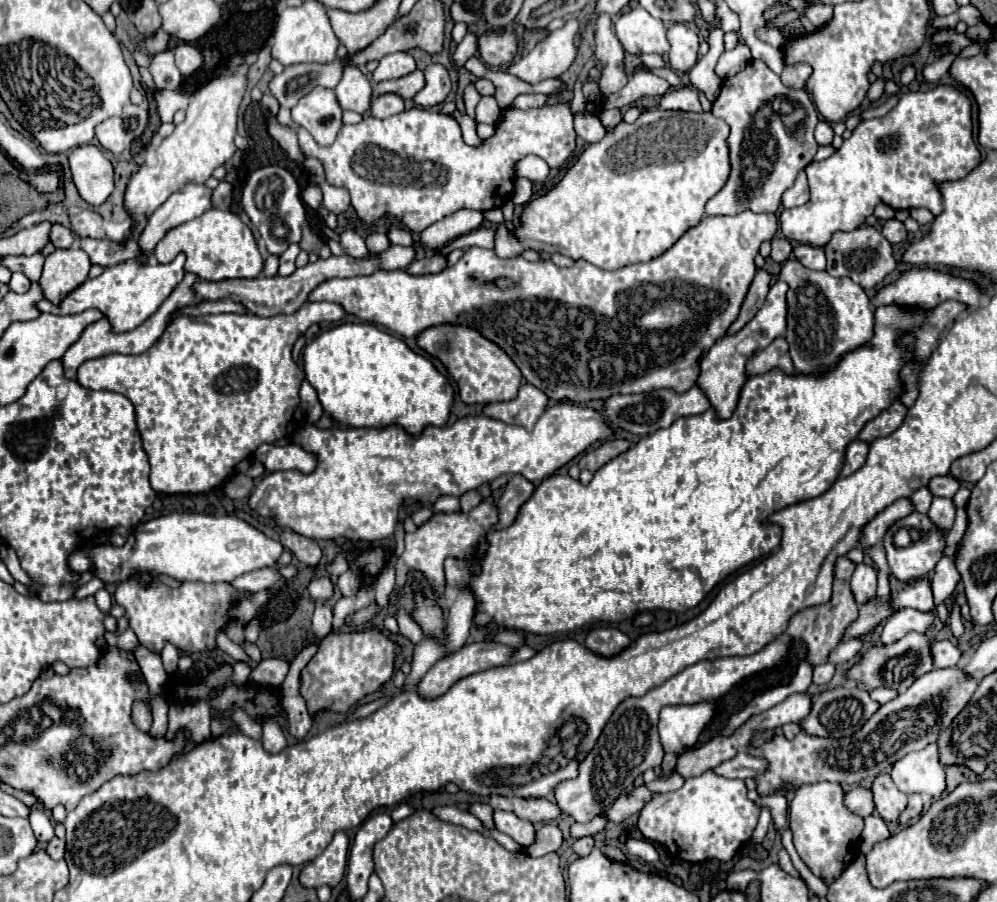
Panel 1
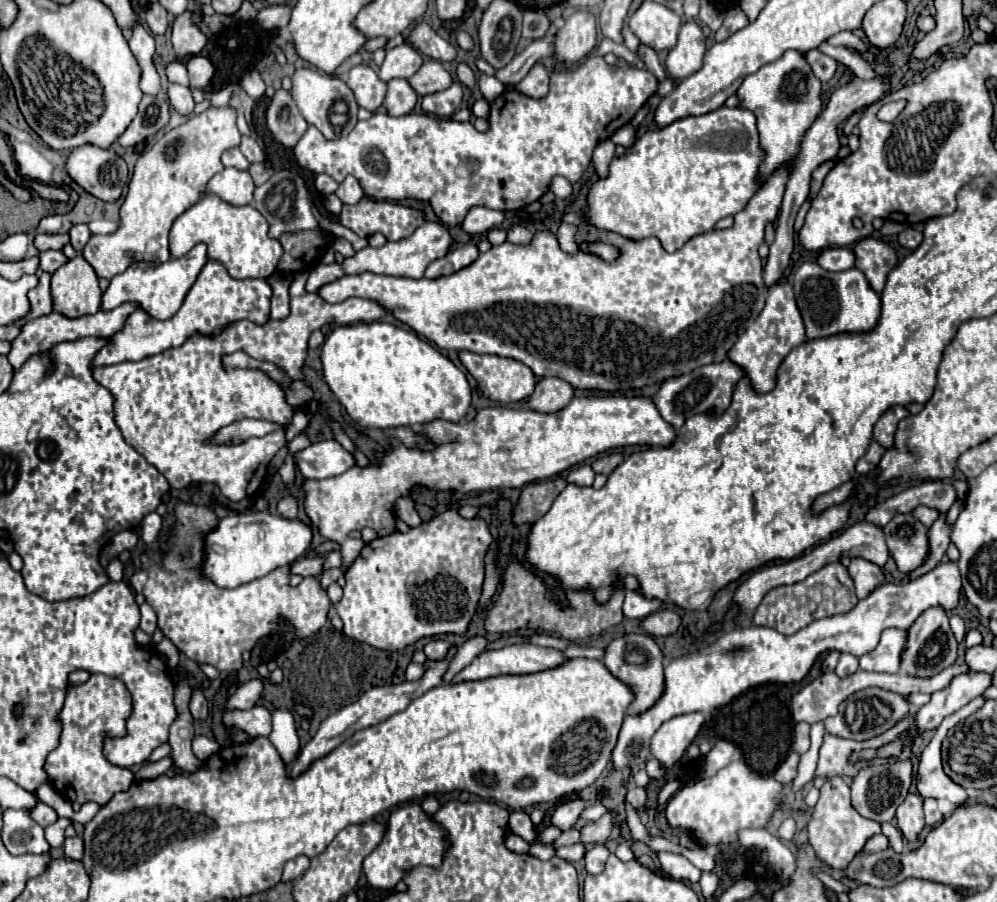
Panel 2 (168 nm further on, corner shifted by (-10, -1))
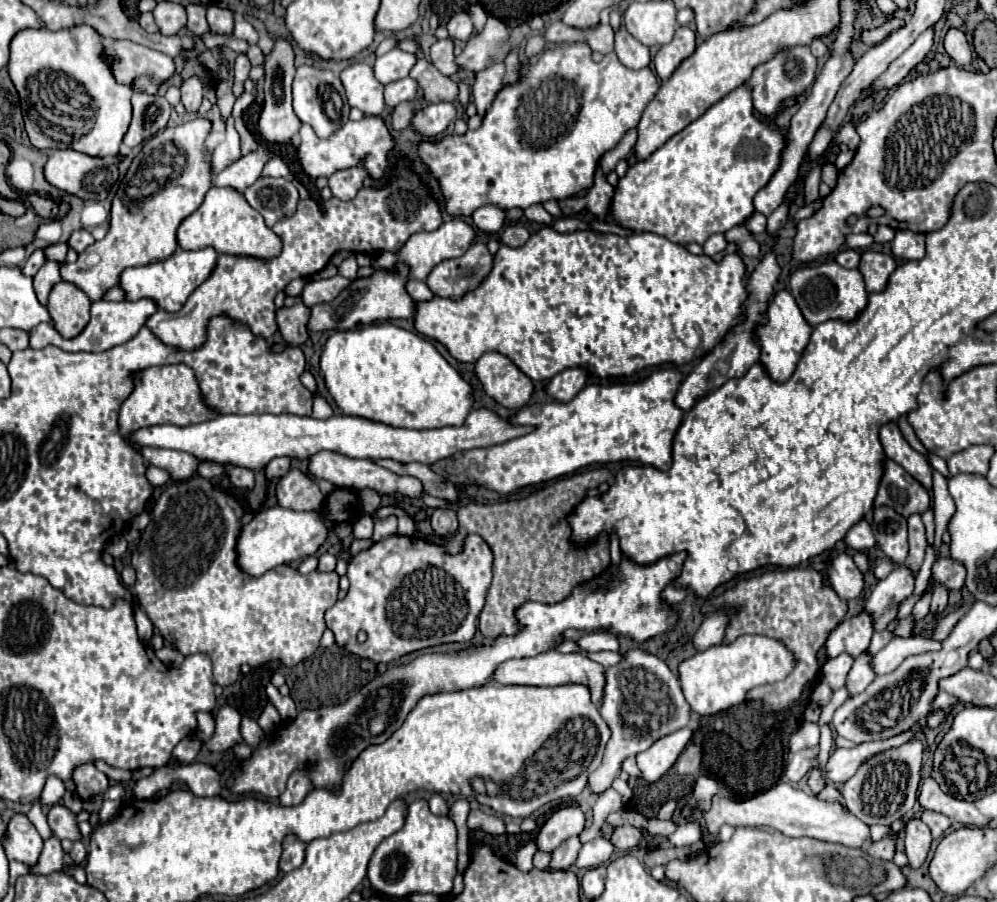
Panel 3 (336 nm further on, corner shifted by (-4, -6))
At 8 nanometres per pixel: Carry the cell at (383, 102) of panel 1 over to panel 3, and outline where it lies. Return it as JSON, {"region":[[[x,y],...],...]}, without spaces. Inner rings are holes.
{"region":[[[406,76],[406,78],[402,78],[402,80],[396,80],[396,82],[390,82],[390,84],[384,88],[384,98],[386,98],[386,104],[388,104],[390,108],[394,108],[394,106],[400,104],[400,102],[412,100],[416,94],[418,94],[418,84],[416,84],[416,80],[412,80],[410,76]]]}

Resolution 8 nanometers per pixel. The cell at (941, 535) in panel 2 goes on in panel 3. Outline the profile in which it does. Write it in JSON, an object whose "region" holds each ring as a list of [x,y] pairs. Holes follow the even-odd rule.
{"region":[[[904,566],[876,584],[862,608],[872,616],[874,632],[886,630],[886,626],[894,620],[900,604],[914,592],[914,586],[914,576]]]}

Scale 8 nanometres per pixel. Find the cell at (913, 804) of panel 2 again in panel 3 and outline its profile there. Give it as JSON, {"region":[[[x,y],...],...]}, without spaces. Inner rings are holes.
{"region":[[[908,820],[904,842],[906,842],[906,856],[910,860],[910,868],[912,870],[922,868],[932,846],[930,828],[922,820]]]}

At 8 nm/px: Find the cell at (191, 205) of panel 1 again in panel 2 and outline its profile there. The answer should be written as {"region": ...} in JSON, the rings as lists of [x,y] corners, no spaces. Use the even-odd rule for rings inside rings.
{"region":[[[224,169],[210,179],[206,185],[206,195],[218,195],[230,205],[248,205],[254,199],[254,181],[246,171]]]}

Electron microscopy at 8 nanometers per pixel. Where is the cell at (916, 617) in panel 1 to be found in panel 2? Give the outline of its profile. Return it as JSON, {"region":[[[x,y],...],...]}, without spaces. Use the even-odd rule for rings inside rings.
{"region":[[[896,627],[886,629],[880,637],[878,647],[860,657],[860,669],[896,673],[900,665],[900,651],[906,643],[906,637],[908,637],[906,629],[896,629]]]}

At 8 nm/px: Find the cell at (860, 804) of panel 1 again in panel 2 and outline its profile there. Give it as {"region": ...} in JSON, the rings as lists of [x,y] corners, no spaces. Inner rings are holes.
{"region":[[[896,761],[892,765],[874,765],[862,769],[854,783],[852,783],[852,807],[866,819],[884,823],[892,821],[896,807],[904,801],[908,787],[912,783],[912,763],[910,761]]]}

